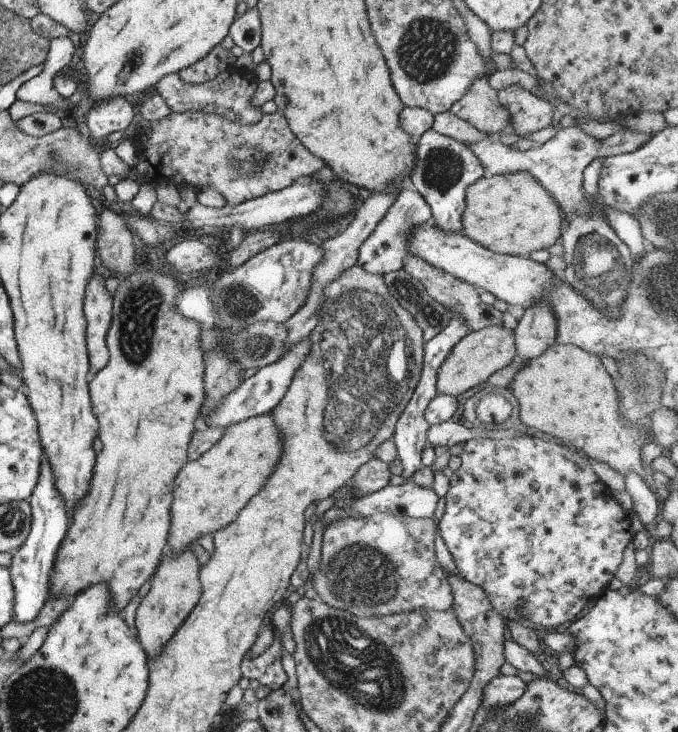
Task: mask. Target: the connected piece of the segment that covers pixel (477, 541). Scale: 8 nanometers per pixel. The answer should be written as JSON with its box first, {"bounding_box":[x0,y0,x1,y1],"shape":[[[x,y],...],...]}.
{"bounding_box":[436,436,637,629],"shape":[[[483,436],[467,440],[461,448],[461,464],[448,479],[448,490],[445,494],[445,510],[436,527],[441,541],[445,544],[455,564],[457,575],[466,582],[477,586],[487,598],[491,609],[504,621],[520,618],[543,628],[555,629],[565,622],[574,621],[582,610],[591,606],[610,586],[614,586],[614,575],[622,562],[622,555],[633,539],[633,530],[637,527],[621,506],[616,502],[611,491],[597,478],[584,455],[572,445],[557,444],[551,440],[541,440],[531,436],[503,440],[490,440]]]}

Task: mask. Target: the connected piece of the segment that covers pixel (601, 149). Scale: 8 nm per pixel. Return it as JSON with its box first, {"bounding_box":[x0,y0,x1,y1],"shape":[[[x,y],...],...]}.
{"bounding_box":[464,125,647,319],"shape":[[[573,125],[569,128],[561,128],[553,138],[547,140],[541,146],[534,145],[525,152],[517,148],[505,146],[497,140],[496,136],[488,136],[485,139],[464,144],[467,149],[479,160],[482,168],[485,168],[492,176],[505,175],[506,173],[527,172],[552,198],[554,198],[563,211],[566,222],[564,232],[561,232],[559,243],[563,246],[563,261],[565,261],[565,280],[578,294],[584,297],[595,309],[598,309],[606,317],[614,319],[620,315],[620,303],[628,293],[633,258],[630,258],[629,250],[625,244],[617,238],[615,232],[608,226],[605,219],[592,214],[592,209],[586,204],[584,191],[582,190],[582,172],[593,158],[605,159],[620,153],[631,153],[640,148],[647,141],[644,133],[625,129],[615,132],[605,140],[595,140],[585,134],[579,127]]]}

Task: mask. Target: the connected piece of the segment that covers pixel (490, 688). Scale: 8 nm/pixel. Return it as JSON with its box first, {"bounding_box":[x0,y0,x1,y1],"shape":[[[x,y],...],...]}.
{"bounding_box":[482,674,526,707],"shape":[[[499,674],[484,687],[482,704],[492,707],[509,705],[518,700],[526,690],[526,684],[518,676],[502,676]]]}

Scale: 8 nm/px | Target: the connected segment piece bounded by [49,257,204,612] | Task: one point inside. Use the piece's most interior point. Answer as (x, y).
(146, 400)

